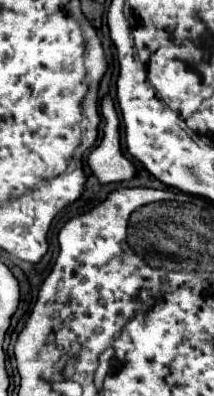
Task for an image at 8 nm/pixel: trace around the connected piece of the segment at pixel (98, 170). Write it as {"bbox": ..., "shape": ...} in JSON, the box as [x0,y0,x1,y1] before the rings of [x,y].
{"bbox":[87,95,135,183],"shape":[[[105,95],[101,99],[101,113],[103,113],[103,137],[99,145],[95,145],[89,153],[87,165],[91,167],[93,175],[101,183],[121,183],[135,175],[135,167],[131,161],[121,153],[121,139],[119,139],[119,117],[115,113],[113,99]]]}

